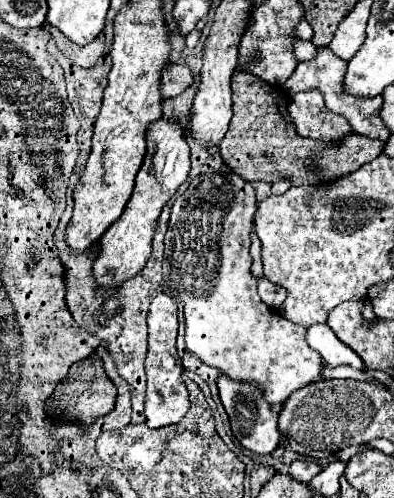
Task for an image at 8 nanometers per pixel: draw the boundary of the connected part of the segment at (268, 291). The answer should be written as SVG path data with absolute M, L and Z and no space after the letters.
M259 279L259 297L271 309L279 309L283 303L283 297L287 297L287 293L283 293L283 289L279 289L277 285L271 285L271 281Z

